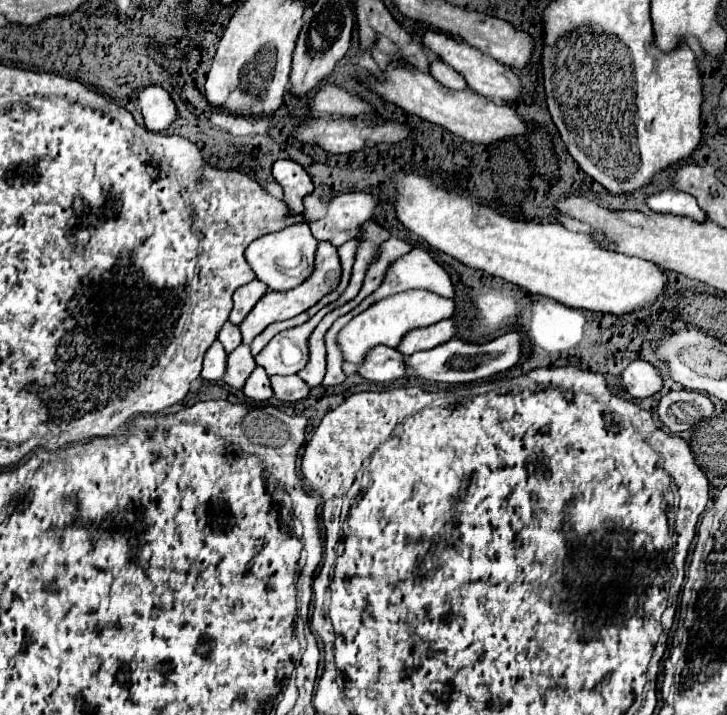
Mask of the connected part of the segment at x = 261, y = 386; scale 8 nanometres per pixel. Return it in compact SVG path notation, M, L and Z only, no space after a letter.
M256 367L252 371L252 375L248 377L242 391L246 397L250 397L254 401L268 401L274 395L272 387L270 387L270 377L266 375L266 371L262 367Z

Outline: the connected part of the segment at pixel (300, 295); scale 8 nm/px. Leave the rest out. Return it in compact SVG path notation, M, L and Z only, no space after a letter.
M322 241L318 245L318 251L316 251L316 265L314 265L314 275L310 275L310 279L306 283L302 283L302 287L296 287L296 289L290 289L290 291L268 291L256 305L254 309L248 313L248 317L240 323L240 331L242 331L242 343L252 343L252 339L256 335L260 335L270 323L276 323L276 321L284 321L284 319L290 319L306 309L310 309L312 305L316 305L324 295L332 293L338 283L340 283L340 277L342 277L342 265L340 265L340 257L338 257L338 247L334 247L330 241Z

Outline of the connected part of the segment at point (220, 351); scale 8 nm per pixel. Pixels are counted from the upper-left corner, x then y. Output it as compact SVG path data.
M220 341L212 343L212 347L206 351L204 355L204 369L202 369L202 377L204 379L210 379L210 381L218 381L222 379L222 375L226 373L226 361L228 361L228 355L222 347Z

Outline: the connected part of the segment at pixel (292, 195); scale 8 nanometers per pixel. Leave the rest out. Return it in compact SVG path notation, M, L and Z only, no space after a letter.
M278 159L274 163L272 175L282 185L284 201L288 203L290 211L302 213L304 211L302 199L304 199L304 195L312 193L312 189L314 189L314 183L312 183L310 175L306 173L306 169L292 159Z

